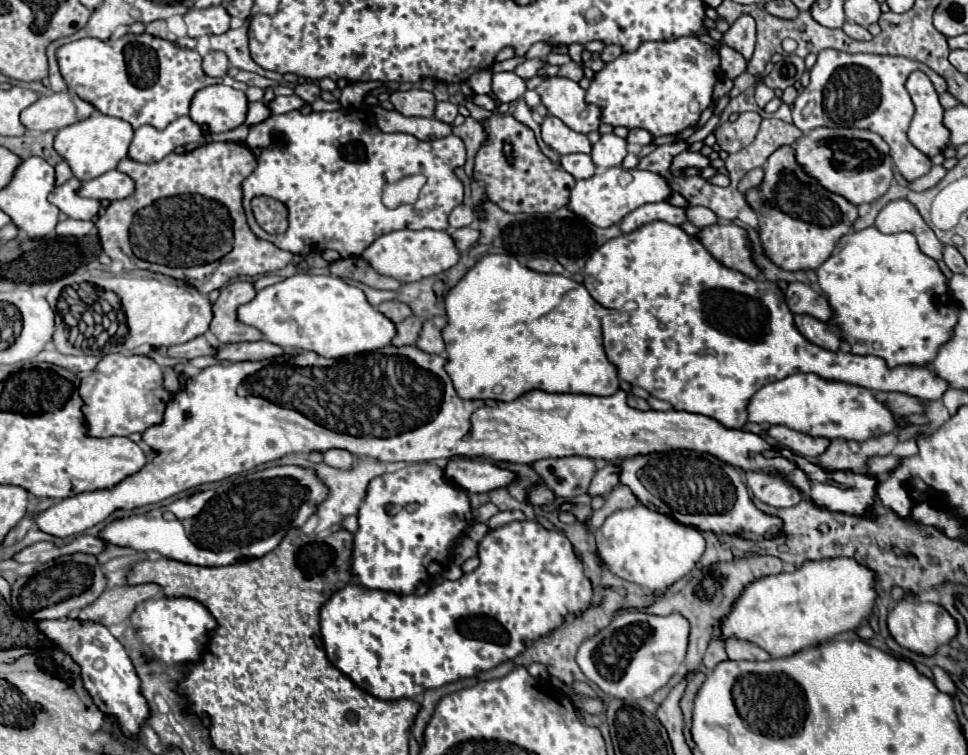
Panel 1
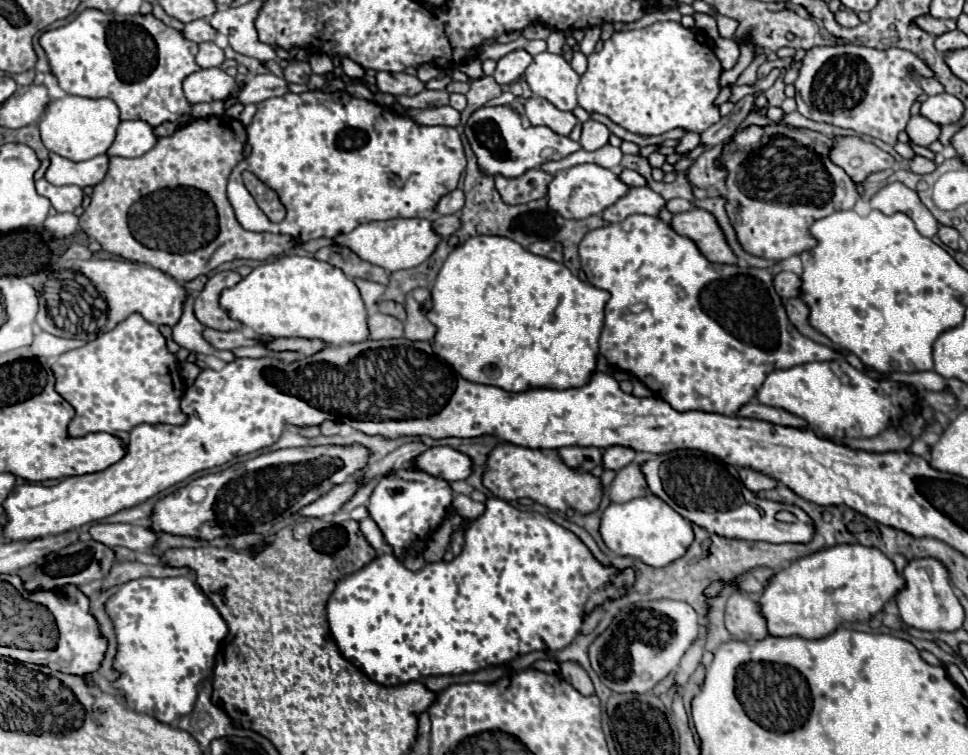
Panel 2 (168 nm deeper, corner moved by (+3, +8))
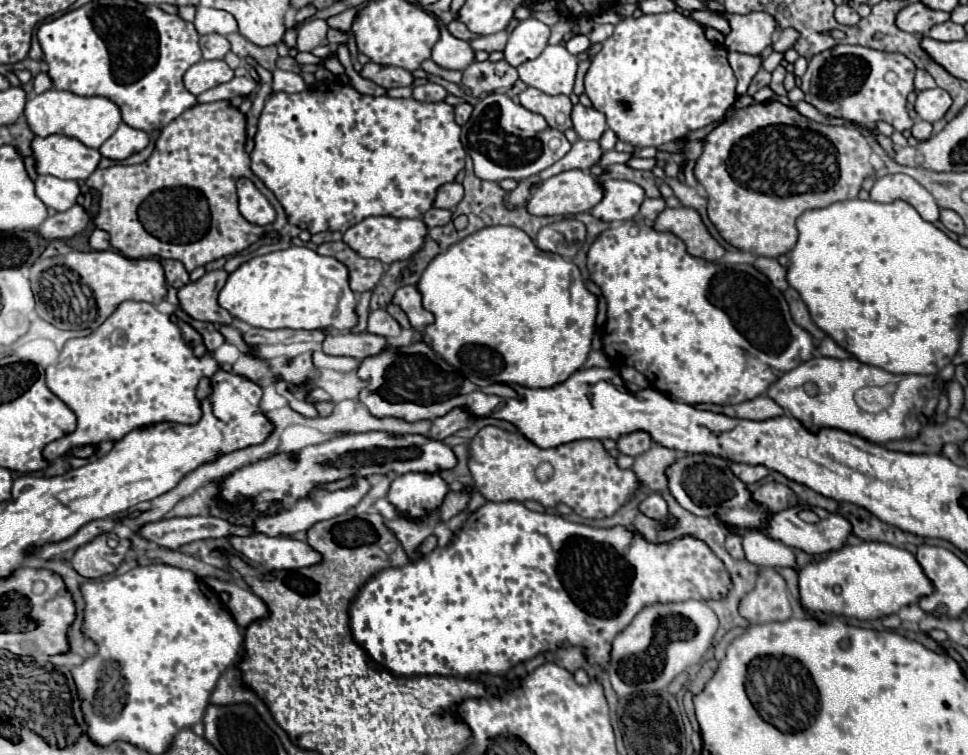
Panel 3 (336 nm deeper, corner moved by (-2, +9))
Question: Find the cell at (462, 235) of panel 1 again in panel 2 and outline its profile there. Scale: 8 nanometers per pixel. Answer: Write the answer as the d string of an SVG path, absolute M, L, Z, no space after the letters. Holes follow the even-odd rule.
M436 215L432 219L432 229L440 237L448 239L452 233L456 233L456 229L460 229L460 217L458 215Z

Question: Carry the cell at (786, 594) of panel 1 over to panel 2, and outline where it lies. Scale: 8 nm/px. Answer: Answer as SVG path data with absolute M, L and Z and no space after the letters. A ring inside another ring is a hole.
M854 543L828 547L778 571L758 603L768 621L770 635L820 639L844 621L868 621L902 589L904 577L880 549Z

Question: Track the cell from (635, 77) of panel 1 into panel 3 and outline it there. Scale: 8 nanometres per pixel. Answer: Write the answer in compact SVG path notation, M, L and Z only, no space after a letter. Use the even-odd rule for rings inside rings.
M667 12L621 20L591 60L585 94L607 116L607 126L621 142L645 148L721 120L737 98L735 84L727 50L711 44L693 18Z

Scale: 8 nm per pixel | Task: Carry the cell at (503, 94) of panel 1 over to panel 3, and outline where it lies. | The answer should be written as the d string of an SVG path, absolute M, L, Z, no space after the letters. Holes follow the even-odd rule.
M535 18L519 22L513 28L509 42L503 50L505 62L513 68L519 68L523 62L537 58L547 46L547 38L549 38L549 26L545 26L543 22Z

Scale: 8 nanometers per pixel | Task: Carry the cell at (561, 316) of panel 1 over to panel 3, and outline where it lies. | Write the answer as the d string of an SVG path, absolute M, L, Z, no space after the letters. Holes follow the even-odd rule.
M489 226L469 234L427 266L417 288L423 294L423 308L435 316L435 322L425 328L433 350L465 374L499 384L553 388L577 372L591 352L599 298L585 288L571 260L537 250L519 228Z

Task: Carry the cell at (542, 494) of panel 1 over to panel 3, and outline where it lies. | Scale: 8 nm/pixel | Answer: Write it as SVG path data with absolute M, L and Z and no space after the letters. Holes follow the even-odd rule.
M495 426L483 428L471 440L469 470L479 492L491 502L537 500L543 506L557 506L563 502L583 518L607 518L615 514L639 488L635 474L631 470L619 470L615 458L603 450L599 440L577 440L543 450L519 432L505 432ZM541 462L553 466L553 476L547 482L535 476Z

